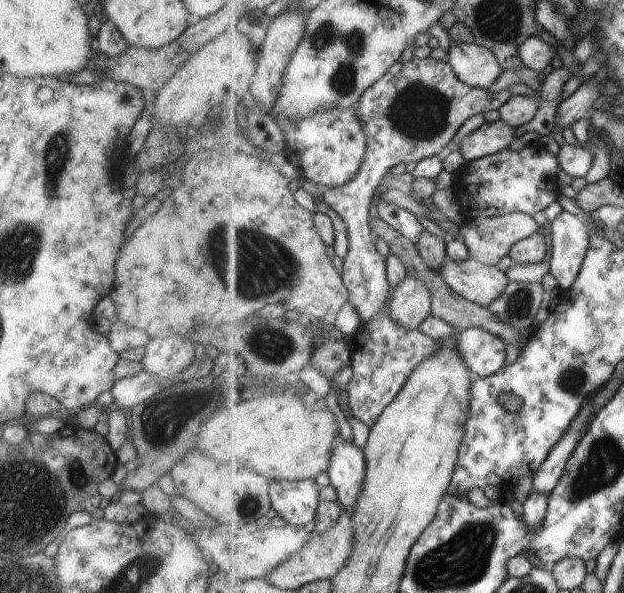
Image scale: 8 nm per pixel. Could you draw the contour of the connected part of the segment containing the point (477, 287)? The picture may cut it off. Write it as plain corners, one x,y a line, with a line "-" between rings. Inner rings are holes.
476,257
464,262
449,258
438,272
462,296
485,307
503,295
512,281
497,265
484,264

